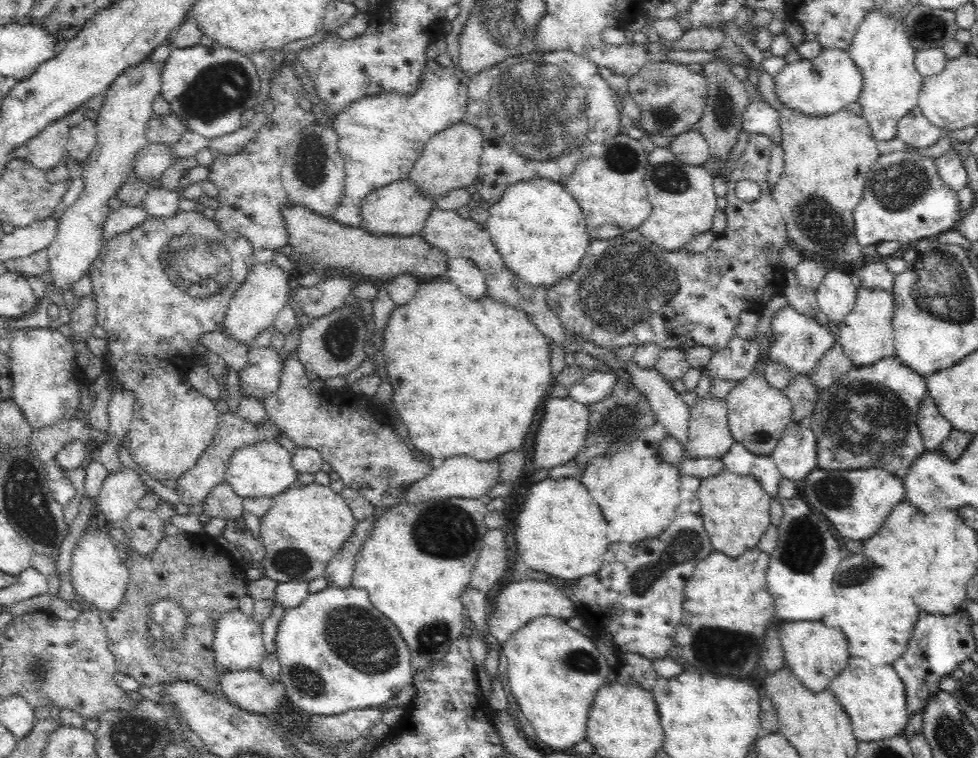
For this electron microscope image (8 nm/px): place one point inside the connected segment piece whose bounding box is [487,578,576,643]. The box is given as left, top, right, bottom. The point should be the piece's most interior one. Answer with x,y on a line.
518,603

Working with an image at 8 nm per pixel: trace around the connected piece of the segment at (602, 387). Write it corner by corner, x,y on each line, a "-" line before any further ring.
592,371
569,387
569,396
582,404
594,404
610,395
617,378
614,373

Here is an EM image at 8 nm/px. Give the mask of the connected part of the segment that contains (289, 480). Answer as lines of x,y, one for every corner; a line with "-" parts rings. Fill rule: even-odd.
264,441
240,448
232,456
224,482
242,498
274,498
294,486
299,473
292,465
292,454
274,441

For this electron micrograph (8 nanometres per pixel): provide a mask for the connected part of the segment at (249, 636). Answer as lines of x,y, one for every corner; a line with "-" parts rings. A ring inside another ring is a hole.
238,608
222,612
213,622
212,650
216,664
221,665
224,672
250,668
260,669
260,664
266,656
260,626
261,624
257,623
252,616
244,614

